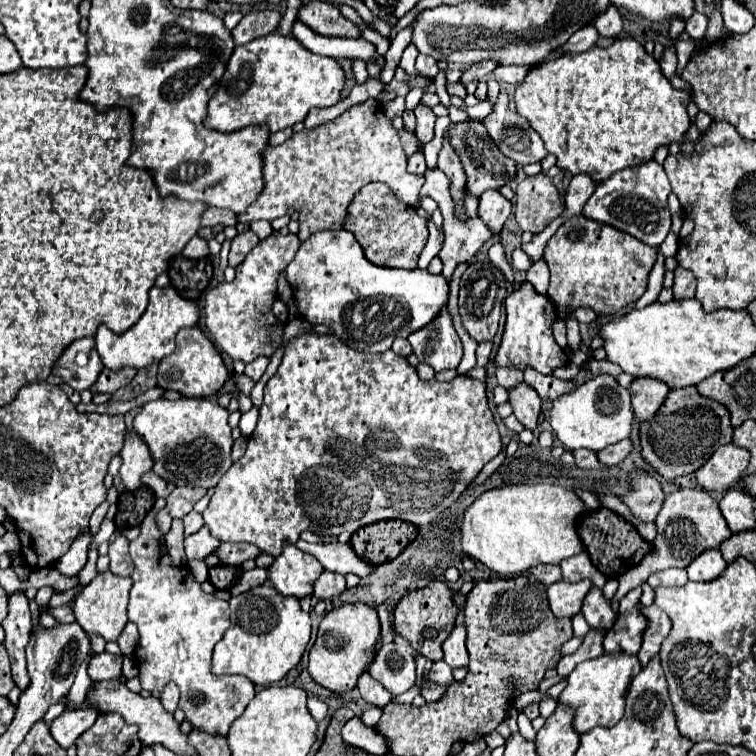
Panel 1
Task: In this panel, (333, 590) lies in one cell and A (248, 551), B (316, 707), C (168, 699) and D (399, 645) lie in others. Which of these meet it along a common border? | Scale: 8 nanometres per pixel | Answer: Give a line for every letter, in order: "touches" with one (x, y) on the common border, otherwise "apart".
A: apart
B: apart
C: apart
D: apart

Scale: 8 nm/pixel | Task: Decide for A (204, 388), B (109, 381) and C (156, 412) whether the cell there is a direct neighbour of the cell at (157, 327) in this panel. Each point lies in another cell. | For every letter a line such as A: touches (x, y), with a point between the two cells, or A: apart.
A: touches (175, 342)
B: touches (120, 368)
C: apart

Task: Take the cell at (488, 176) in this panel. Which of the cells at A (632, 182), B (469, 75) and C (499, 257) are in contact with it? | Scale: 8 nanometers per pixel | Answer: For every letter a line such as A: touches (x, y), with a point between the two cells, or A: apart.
A: apart
B: apart
C: apart

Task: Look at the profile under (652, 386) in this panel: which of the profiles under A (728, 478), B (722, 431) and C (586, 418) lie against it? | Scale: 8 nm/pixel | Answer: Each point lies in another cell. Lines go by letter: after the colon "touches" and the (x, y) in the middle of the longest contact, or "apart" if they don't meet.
A: apart
B: touches (658, 409)
C: touches (631, 403)

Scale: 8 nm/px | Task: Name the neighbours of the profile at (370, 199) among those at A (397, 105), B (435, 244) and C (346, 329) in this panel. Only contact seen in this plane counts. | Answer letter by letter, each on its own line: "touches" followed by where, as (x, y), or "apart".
A: apart
B: touches (424, 245)
C: touches (370, 260)

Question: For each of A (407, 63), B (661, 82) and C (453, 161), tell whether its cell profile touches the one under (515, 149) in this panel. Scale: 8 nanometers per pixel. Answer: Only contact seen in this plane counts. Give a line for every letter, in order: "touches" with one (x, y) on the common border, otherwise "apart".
A: apart
B: touches (533, 128)
C: apart

